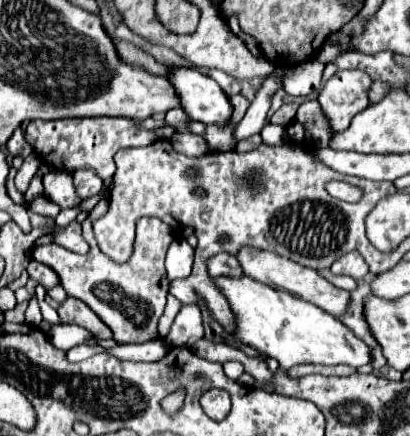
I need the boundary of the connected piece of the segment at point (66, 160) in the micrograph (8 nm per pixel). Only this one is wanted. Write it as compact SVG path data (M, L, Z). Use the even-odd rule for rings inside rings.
M100 116L100 118L66 118L66 120L32 120L26 128L26 140L28 144L40 154L42 162L50 164L58 170L74 172L74 168L92 168L98 172L102 180L112 178L116 172L114 166L114 154L122 148L138 148L148 146L156 140L152 130L142 130L140 120L130 118L112 118L112 116Z

